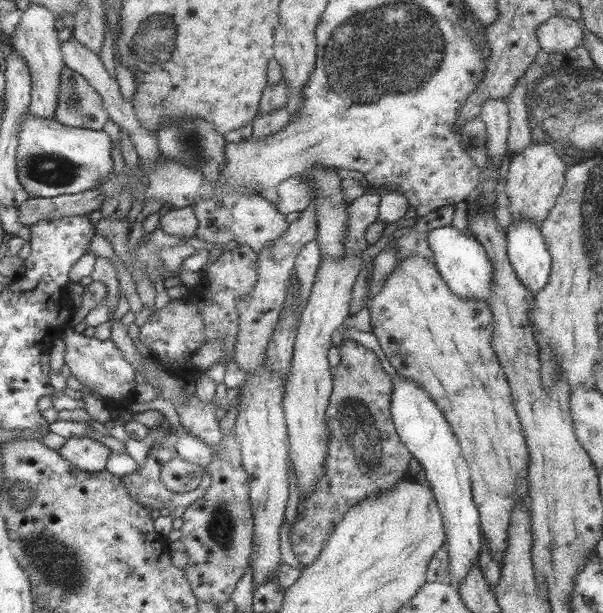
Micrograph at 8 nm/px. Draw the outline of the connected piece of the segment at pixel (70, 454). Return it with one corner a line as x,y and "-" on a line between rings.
70,437
58,450
67,461
89,472
102,472
112,451
103,443
89,438

